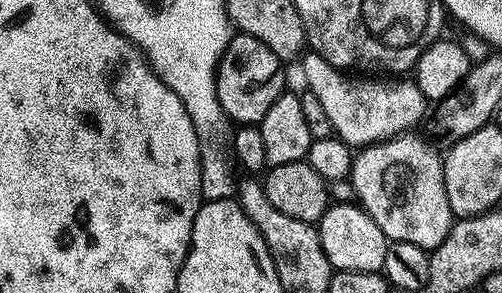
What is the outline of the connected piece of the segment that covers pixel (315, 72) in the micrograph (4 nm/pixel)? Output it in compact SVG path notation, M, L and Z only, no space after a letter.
M314 53L304 54L302 63L303 75L307 78L306 90L313 92L317 101L321 101L331 122L332 132L343 142L350 143L352 148L362 149L373 143L384 143L387 139L410 132L414 128L411 126L419 118L422 120L428 110L428 99L414 81L407 80L406 83L403 80L406 78L360 77L329 65L329 61Z

